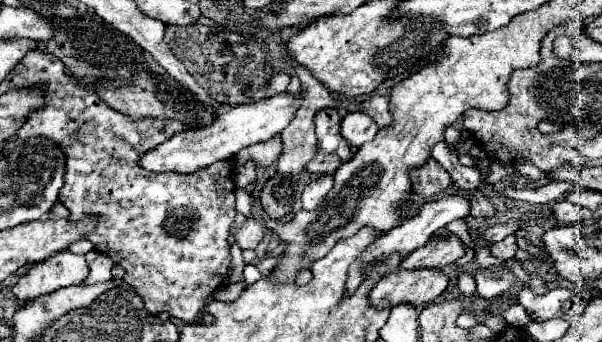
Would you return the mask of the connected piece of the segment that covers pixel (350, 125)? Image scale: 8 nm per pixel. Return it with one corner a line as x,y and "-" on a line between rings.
348,113
344,119
342,119
342,129
340,133
344,135
344,139
350,143
352,147
352,153
356,153
360,149
360,145
364,145
366,141
374,139
378,131
378,125
372,117
364,115
364,113

